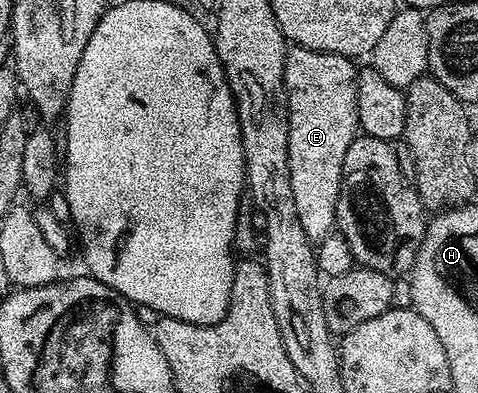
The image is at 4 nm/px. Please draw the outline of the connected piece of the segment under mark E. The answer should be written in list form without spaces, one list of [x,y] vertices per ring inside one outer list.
[[[291,48],[286,54],[286,66],[284,67],[284,79],[286,80],[286,106],[288,107],[288,171],[292,179],[292,199],[296,199],[296,216],[300,218],[300,227],[304,227],[304,235],[312,243],[322,241],[328,234],[336,229],[336,203],[342,186],[342,172],[344,171],[344,155],[348,155],[348,147],[352,147],[355,137],[359,136],[358,104],[356,103],[356,87],[358,86],[359,70],[354,69],[355,62],[344,55],[335,53],[321,53],[311,49]]]

